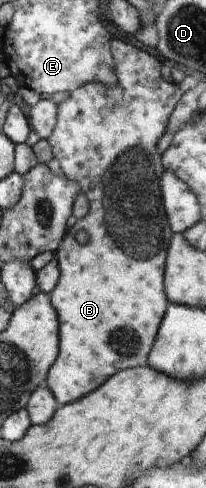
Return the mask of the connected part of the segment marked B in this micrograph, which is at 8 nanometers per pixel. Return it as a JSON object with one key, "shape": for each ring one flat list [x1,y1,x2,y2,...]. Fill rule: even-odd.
{"shape":[[112,39,111,53,113,54,117,74,117,84,108,87,102,83,88,83,70,92,70,98,57,106,57,123,48,138,53,156,60,162,62,172,66,177,75,181,79,186,79,192,84,194,89,202,89,211,86,213,86,216,79,218,74,226,68,228,60,246,57,248,56,252,54,252,58,259,61,273,60,282,58,282,58,286,52,289,49,297,52,306,56,309,58,322,60,323,59,353,54,364,49,368,47,386,53,392,58,406,81,399,83,396,91,393,95,388,98,388,106,379,115,375,118,371,146,365,149,352,156,340,160,323,164,318,169,303,165,293,163,276,165,273,167,250,174,232,169,226,165,206,162,206,161,176,165,168,161,163,162,153,157,146,161,141,162,135,166,132,171,112,174,110,174,107,177,105,177,102,184,92,177,83,168,82,162,77,162,73,160,73,160,68,162,68,163,65,162,60,153,57,148,52,138,49,132,44],[80,230,88,232,90,240,88,240,87,244,80,244,76,239,76,234,78,234]]}

